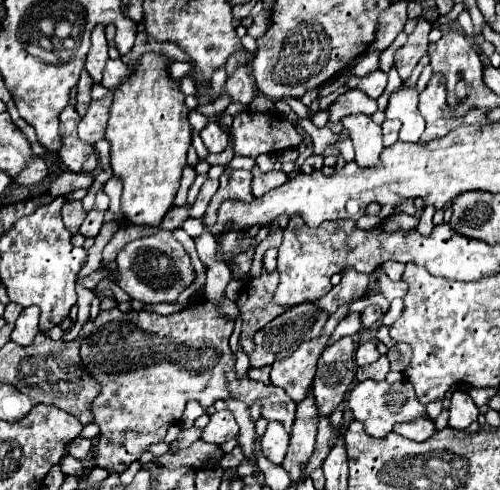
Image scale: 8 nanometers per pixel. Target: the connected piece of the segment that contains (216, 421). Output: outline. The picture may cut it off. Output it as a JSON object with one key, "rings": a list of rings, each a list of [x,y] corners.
{"rings":[[[224,409],[224,411],[210,415],[210,423],[202,431],[200,439],[206,443],[222,445],[222,443],[234,439],[236,435],[238,435],[238,423],[236,423],[234,415],[228,409]]]}

